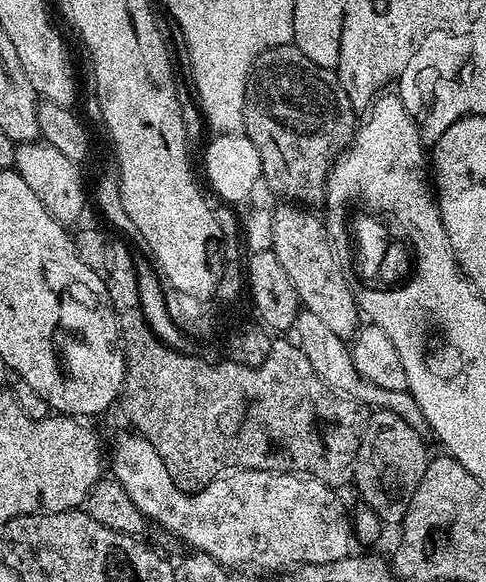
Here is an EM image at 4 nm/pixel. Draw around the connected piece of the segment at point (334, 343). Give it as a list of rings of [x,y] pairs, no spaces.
[[[305,309],[299,310],[298,320],[294,323],[292,331],[293,334],[298,334],[296,342],[299,349],[304,353],[304,357],[308,357],[308,361],[312,363],[312,369],[316,369],[316,373],[320,377],[320,381],[324,381],[324,385],[328,385],[333,391],[345,395],[348,399],[356,400],[367,409],[391,411],[396,413],[396,417],[404,417],[404,421],[408,421],[408,425],[412,425],[418,431],[427,430],[426,418],[423,417],[420,405],[416,405],[416,401],[411,397],[409,391],[384,389],[370,380],[363,379],[353,363],[351,348],[348,346],[347,340],[332,333],[332,329],[328,329],[328,325],[324,325],[324,321],[320,321],[320,317],[316,317],[316,313]]]

